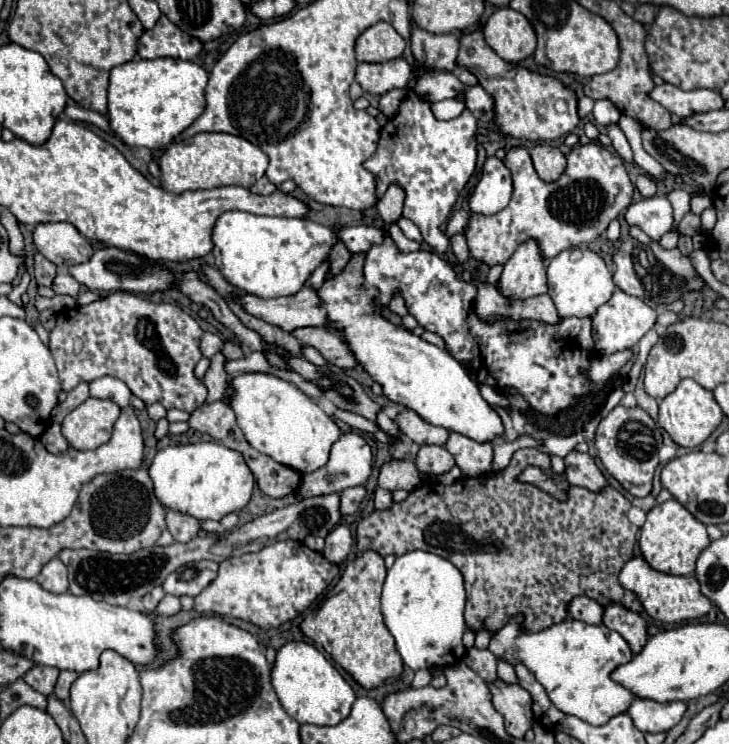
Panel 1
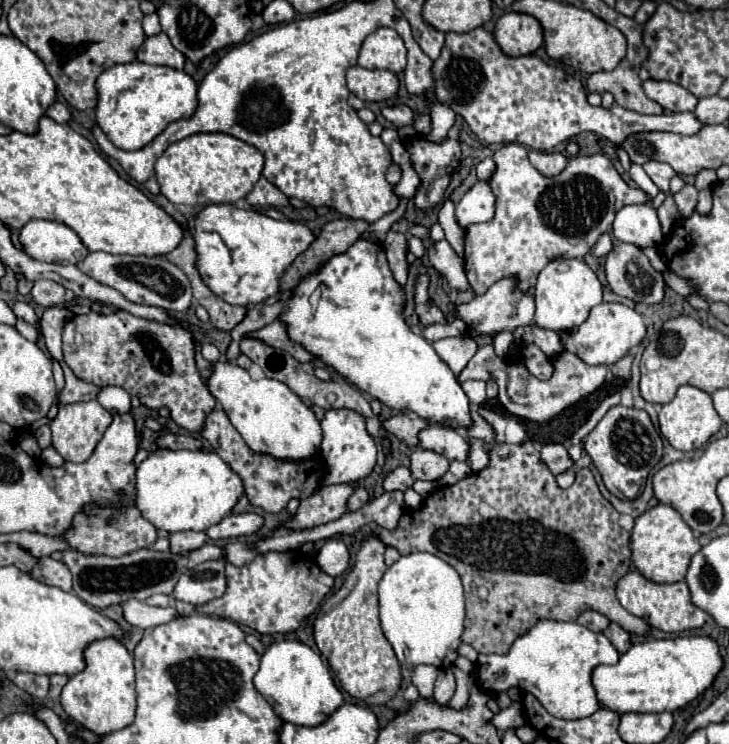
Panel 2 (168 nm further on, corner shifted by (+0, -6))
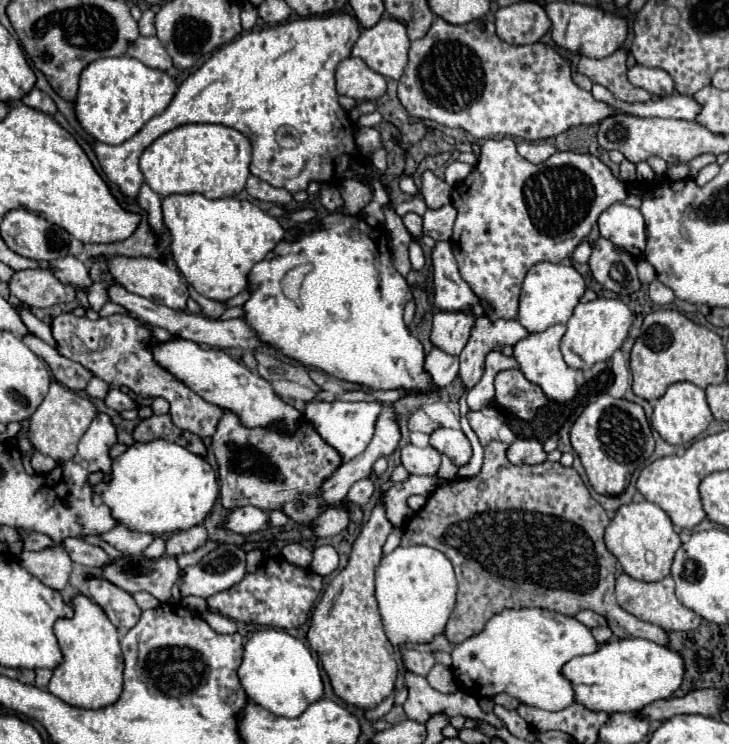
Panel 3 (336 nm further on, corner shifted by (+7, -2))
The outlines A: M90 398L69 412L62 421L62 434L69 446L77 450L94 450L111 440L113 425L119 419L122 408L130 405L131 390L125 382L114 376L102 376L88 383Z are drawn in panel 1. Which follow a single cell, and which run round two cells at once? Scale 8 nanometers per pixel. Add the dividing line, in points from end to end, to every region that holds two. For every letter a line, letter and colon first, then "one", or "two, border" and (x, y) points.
A: two, border (90, 397), (110, 399), (121, 408)

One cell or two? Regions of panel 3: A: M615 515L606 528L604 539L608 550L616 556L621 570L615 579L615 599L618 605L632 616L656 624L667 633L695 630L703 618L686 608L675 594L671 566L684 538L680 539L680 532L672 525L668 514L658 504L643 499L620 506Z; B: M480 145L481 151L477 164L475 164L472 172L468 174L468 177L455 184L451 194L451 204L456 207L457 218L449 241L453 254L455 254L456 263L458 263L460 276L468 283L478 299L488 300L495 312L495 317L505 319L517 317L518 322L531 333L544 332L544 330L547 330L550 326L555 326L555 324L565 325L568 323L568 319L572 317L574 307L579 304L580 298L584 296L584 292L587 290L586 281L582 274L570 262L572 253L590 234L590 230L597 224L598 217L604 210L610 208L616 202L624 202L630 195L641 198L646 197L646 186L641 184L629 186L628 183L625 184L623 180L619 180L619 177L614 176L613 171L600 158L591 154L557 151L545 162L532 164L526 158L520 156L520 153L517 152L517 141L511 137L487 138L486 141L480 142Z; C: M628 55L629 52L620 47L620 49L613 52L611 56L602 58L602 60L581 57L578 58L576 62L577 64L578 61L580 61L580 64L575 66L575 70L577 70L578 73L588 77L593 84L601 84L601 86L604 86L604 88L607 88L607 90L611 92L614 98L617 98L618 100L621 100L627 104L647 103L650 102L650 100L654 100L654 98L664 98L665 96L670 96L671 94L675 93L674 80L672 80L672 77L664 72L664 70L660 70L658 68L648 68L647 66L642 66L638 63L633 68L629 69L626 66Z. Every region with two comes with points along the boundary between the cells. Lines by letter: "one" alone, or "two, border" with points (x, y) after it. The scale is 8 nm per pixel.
A: two, border (621, 571), (635, 579), (644, 581), (656, 581), (668, 574), (670, 575)
B: two, border (569, 261), (539, 261), (525, 274), (518, 298), (517, 316)
C: two, border (628, 68), (626, 70), (626, 77), (635, 86), (645, 89), (654, 97)

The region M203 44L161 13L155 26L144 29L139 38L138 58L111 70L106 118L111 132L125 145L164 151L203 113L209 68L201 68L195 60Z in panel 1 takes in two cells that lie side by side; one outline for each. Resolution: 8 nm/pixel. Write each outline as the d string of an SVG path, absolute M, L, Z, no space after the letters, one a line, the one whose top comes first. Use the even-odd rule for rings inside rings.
M165 14L150 29L144 29L138 40L137 52L140 59L179 58L194 61L202 52L203 42L179 29Z
M179 58L133 59L115 66L110 72L108 88L108 111L106 118L114 132L128 147L145 147L164 151L191 123L195 122L206 107L205 90L209 79L209 68L201 68L201 62Z

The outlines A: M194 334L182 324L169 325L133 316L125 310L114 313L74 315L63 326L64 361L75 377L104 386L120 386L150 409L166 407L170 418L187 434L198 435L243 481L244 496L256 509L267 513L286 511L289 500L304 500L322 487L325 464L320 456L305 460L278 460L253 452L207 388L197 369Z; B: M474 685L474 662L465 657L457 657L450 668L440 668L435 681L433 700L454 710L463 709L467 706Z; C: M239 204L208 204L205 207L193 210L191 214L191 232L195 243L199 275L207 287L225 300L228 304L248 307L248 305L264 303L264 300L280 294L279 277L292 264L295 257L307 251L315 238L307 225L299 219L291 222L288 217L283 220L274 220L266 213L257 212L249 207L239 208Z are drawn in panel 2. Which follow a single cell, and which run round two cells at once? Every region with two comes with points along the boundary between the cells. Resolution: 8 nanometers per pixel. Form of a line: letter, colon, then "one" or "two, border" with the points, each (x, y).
A: two, border (218, 406), (204, 419), (198, 435)
B: two, border (450, 668), (455, 680), (455, 689), (446, 704)
C: one

